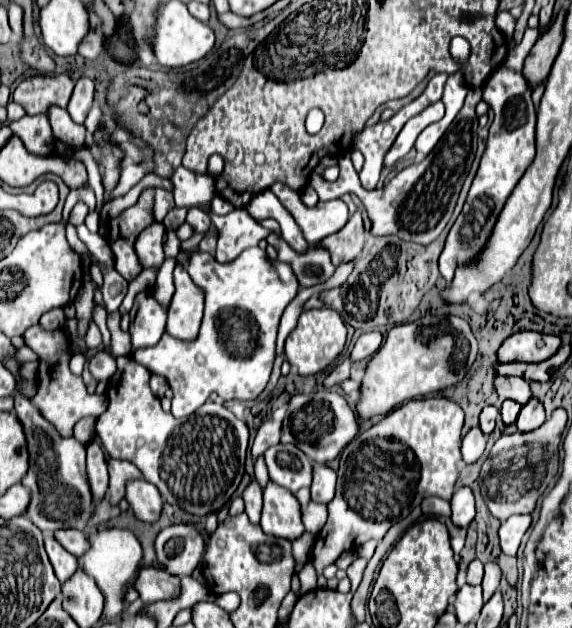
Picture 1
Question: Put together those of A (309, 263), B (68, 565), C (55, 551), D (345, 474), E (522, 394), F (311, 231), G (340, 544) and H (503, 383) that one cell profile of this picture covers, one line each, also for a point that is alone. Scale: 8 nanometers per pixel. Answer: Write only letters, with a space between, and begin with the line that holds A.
A
B C
D G
E H
F

